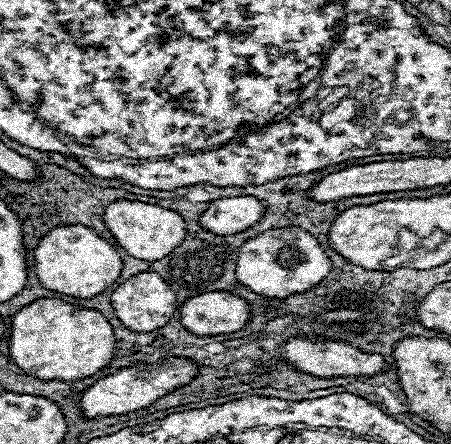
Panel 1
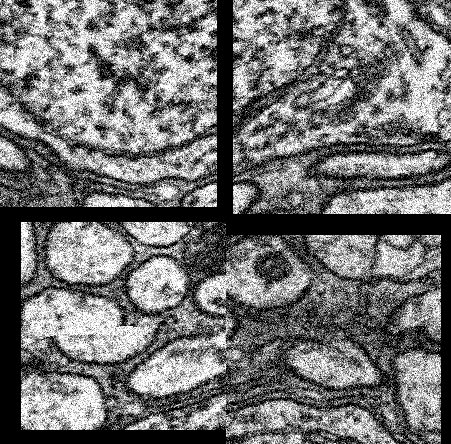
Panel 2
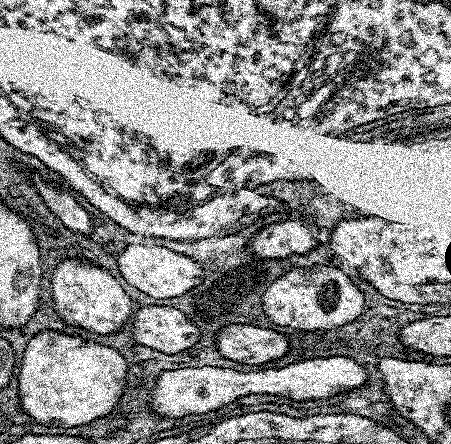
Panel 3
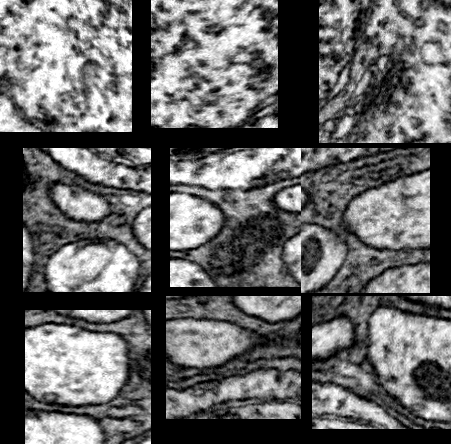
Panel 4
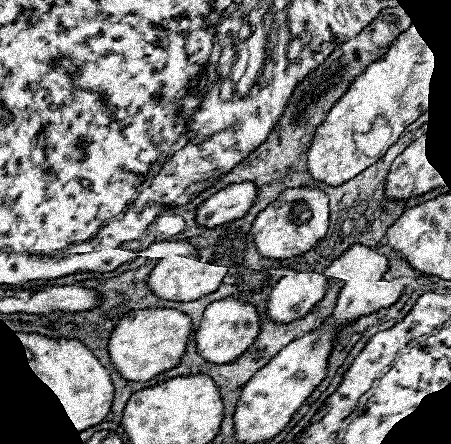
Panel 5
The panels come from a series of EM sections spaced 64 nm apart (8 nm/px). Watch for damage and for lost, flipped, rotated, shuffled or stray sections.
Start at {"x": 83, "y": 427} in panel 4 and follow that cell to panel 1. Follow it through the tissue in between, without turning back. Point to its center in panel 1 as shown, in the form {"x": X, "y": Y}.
{"x": 11, "y": 431}

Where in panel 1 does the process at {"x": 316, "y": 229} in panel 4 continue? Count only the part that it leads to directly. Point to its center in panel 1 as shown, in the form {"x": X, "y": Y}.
{"x": 282, "y": 262}

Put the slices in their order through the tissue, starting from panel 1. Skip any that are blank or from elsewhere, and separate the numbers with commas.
1, 2, 5, 3, 4

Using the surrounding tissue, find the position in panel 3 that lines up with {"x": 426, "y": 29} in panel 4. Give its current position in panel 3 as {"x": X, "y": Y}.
{"x": 401, "y": 18}

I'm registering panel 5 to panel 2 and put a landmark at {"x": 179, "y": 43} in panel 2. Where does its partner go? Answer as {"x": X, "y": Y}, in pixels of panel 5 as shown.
{"x": 80, "y": 96}

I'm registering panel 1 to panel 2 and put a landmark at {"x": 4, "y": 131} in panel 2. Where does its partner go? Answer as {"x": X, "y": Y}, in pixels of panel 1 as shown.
{"x": 27, "y": 151}

